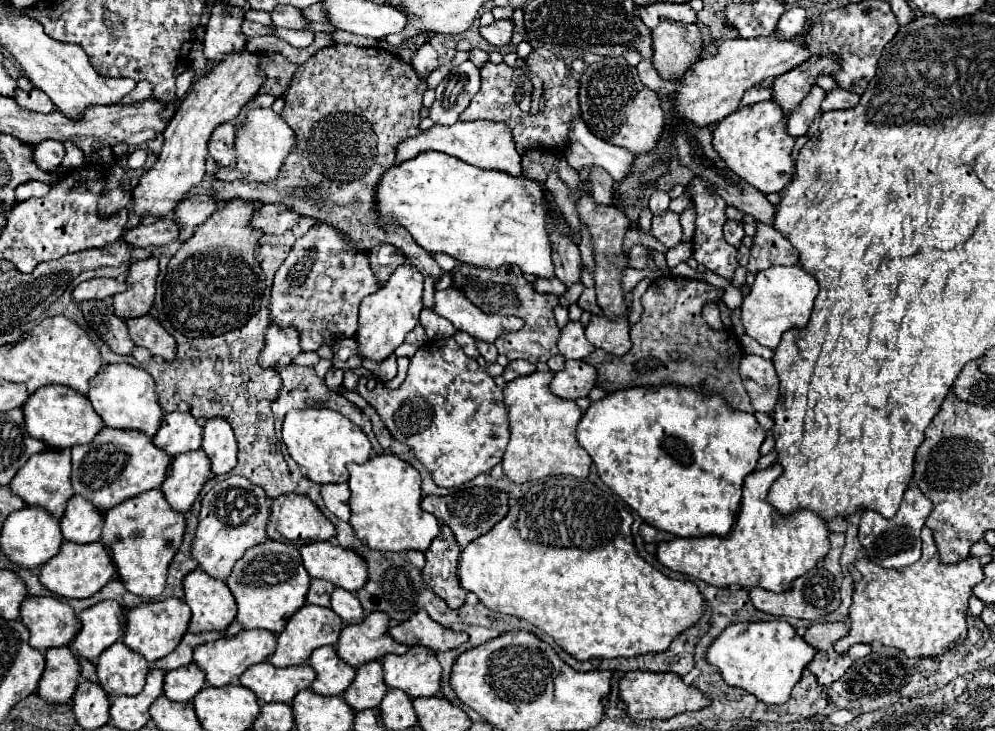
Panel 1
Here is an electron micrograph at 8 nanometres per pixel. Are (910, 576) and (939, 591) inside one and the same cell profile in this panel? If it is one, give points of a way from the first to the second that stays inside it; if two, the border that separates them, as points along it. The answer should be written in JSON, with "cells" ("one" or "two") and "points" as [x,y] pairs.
{"cells":"one","points":[[932,589]]}

